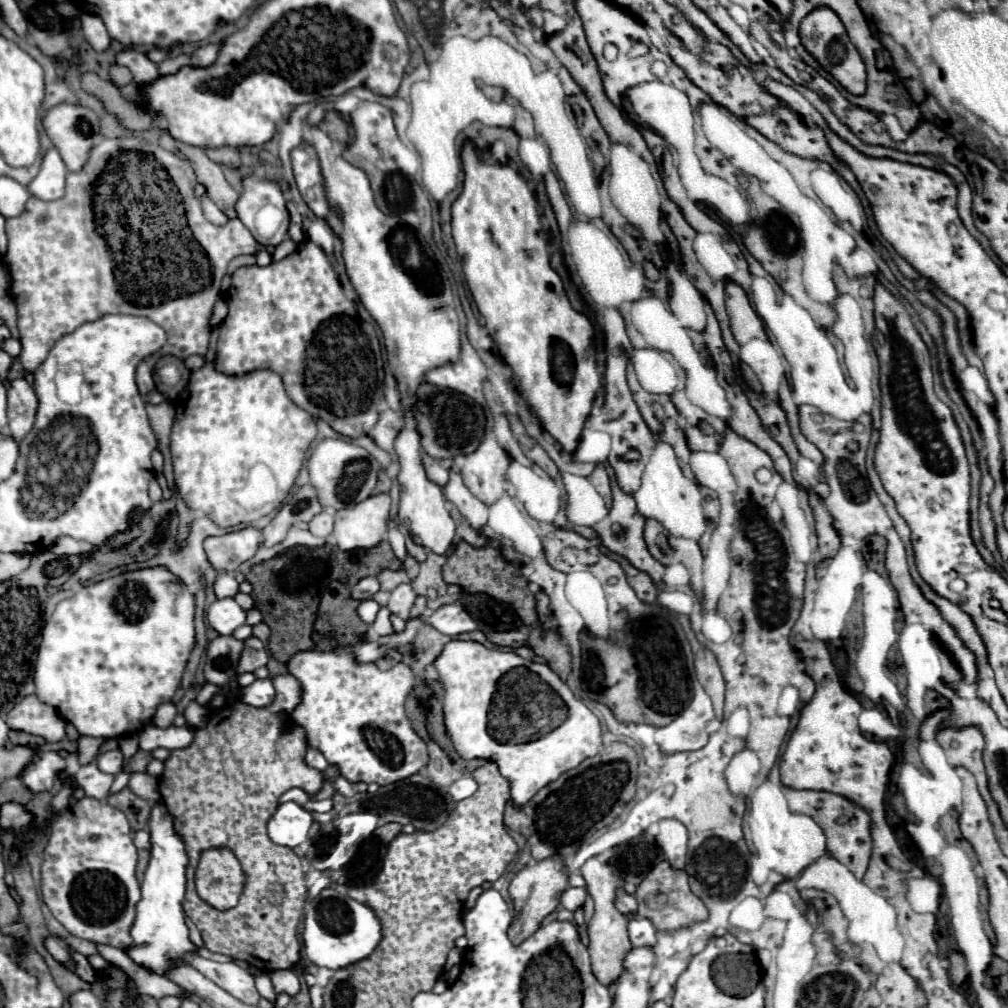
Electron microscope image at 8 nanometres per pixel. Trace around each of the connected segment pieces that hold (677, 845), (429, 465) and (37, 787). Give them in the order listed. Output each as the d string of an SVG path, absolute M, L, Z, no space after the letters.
M661 820L657 844L661 846L665 860L671 868L685 868L685 854L687 854L687 830L677 820Z
M423 454L423 456L421 456L421 462L423 462L423 466L425 466L427 478L429 478L433 484L437 484L437 486L445 486L445 482L449 480L449 472L439 466L439 460Z
M54 751L43 752L39 758L31 760L27 772L21 776L25 786L33 792L47 792L53 788L53 782L61 770L65 770L66 761Z

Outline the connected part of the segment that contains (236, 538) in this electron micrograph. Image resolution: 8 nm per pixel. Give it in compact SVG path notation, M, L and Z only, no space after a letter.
M243 528L227 532L223 536L209 536L205 540L205 552L211 566L217 572L233 572L239 564L253 558L261 544L261 530Z

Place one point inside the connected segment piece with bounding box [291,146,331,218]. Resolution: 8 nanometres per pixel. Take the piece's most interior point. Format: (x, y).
(306, 170)

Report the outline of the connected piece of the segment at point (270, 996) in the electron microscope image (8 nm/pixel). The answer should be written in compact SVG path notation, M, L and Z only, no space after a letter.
M259 974L259 976L255 978L255 984L257 984L257 990L259 990L259 994L261 994L263 998L267 998L267 1000L275 1002L277 994L273 994L273 986L271 986L271 982L269 982L269 976L267 976L267 974Z

